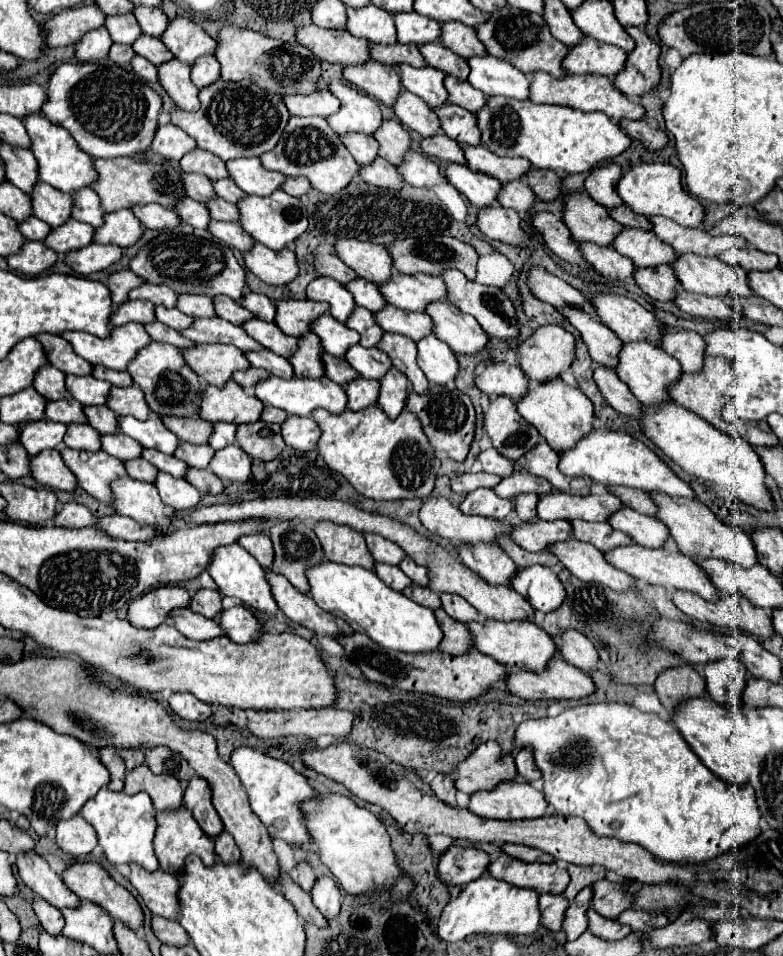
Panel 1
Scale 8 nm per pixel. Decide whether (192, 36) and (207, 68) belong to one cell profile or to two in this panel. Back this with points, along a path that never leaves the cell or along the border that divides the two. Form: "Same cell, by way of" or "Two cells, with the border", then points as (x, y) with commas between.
Two cells, with the border (191, 67), (192, 64), (195, 63), (197, 59), (200, 59), (202, 56), (214, 55)

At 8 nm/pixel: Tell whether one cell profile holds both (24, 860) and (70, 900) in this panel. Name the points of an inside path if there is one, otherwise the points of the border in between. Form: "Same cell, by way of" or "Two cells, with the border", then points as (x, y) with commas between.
Same cell, by way of (55, 900)

